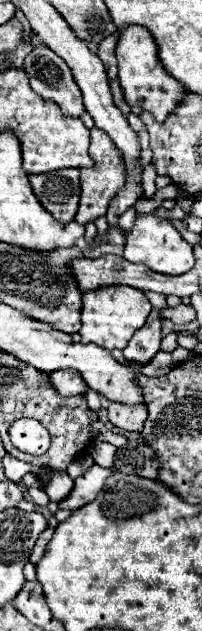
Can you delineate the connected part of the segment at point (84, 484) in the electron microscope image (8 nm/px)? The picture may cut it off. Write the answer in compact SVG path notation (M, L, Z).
M94 463L84 475L80 475L74 481L74 489L72 489L72 493L70 493L68 499L60 501L60 509L76 511L76 509L88 505L100 493L100 489L104 487L104 483L110 477L110 473L112 473L110 469L100 467L100 465Z

